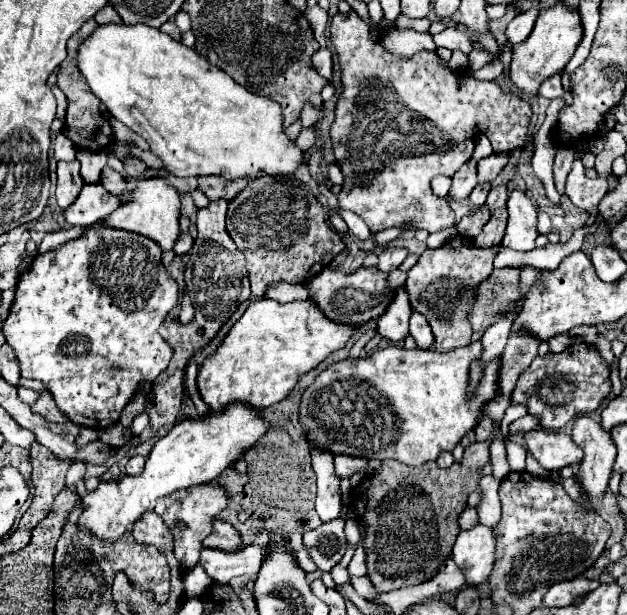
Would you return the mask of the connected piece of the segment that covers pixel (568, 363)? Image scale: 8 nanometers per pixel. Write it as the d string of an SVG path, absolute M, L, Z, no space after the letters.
M574 342L570 346L570 352L564 350L560 354L548 352L546 356L536 356L532 360L532 364L520 374L520 378L516 382L516 388L512 392L512 404L526 406L528 414L538 418L538 428L560 430L566 422L578 418L580 414L596 410L600 406L600 402L604 398L608 398L608 394L610 394L610 368L608 368L608 362L598 354L596 346L586 344L586 342L582 342L582 344Z

